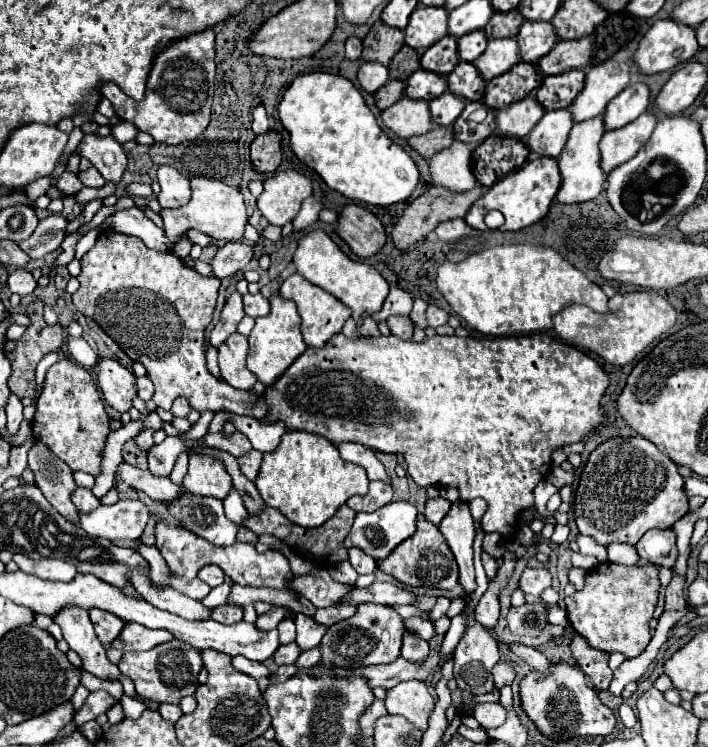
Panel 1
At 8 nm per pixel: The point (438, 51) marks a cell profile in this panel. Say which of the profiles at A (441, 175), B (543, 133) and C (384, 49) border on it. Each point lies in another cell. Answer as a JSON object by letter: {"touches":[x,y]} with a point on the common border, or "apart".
{"A":"apart","B":"apart","C":"apart"}

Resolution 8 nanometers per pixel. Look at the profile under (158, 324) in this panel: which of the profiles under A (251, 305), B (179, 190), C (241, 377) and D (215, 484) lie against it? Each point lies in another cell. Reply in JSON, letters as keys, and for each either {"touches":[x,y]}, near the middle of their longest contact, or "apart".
{"A":"apart","B":"apart","C":{"touches":[234,387]},"D":"apart"}

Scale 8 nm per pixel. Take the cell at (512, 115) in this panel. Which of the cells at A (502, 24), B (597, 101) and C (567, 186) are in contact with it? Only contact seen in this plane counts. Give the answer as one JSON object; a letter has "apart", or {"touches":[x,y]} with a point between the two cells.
{"A":"apart","B":"apart","C":"apart"}

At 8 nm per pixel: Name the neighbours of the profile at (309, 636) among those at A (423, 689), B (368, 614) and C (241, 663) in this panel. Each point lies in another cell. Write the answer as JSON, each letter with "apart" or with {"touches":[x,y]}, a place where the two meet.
{"A":"apart","B":{"touches":[322,637]},"C":"apart"}

